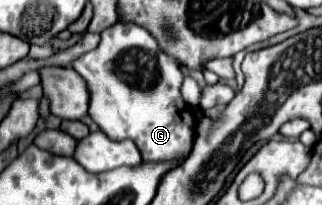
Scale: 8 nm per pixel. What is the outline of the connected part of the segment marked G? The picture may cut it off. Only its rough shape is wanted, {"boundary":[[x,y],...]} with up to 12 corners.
{"boundary":[[117,22],[71,66],[89,116],[145,162],[187,158],[181,64]]}

